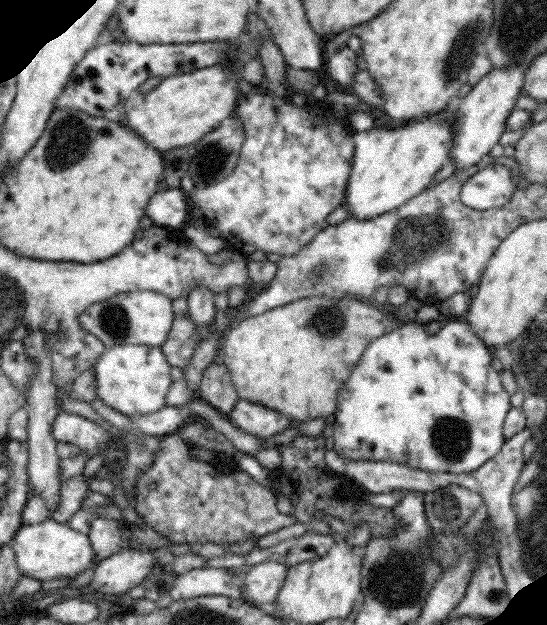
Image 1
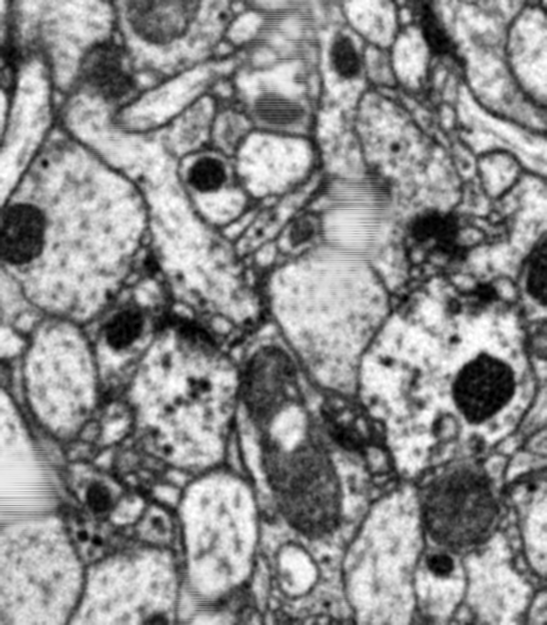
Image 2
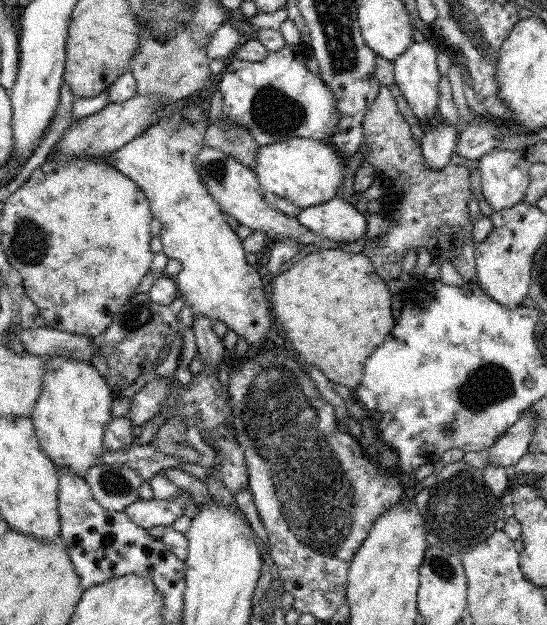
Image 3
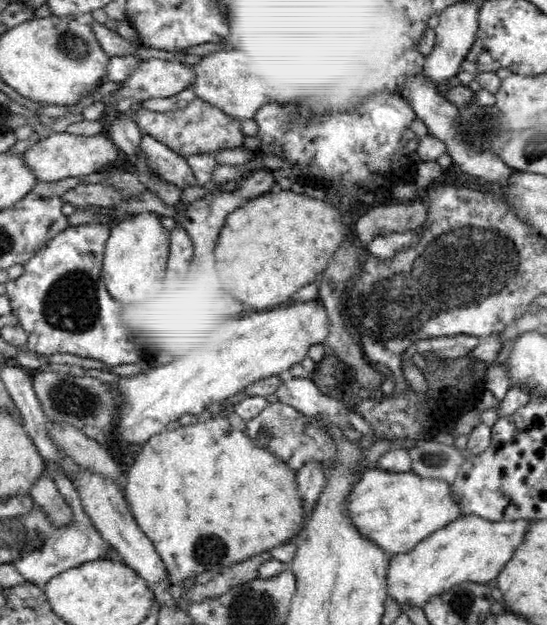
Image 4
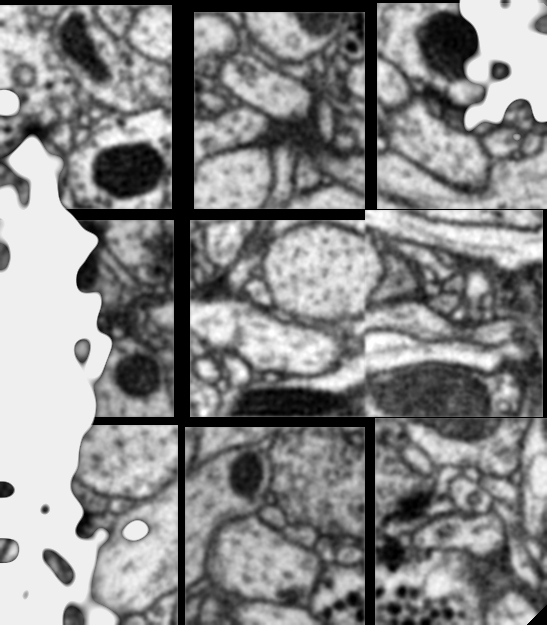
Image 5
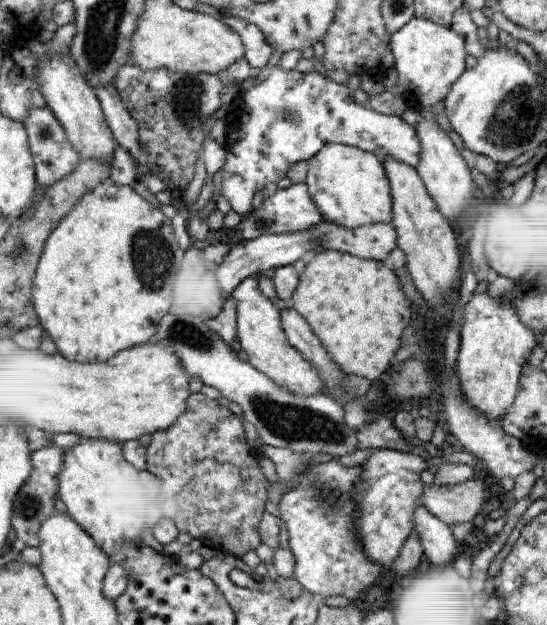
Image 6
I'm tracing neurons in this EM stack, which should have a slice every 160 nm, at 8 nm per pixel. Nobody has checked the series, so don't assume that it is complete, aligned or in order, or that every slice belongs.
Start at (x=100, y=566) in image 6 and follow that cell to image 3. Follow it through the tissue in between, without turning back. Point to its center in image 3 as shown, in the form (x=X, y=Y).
(x=4, y=453)

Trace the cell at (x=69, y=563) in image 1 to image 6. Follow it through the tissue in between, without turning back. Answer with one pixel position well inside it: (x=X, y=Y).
(x=431, y=57)

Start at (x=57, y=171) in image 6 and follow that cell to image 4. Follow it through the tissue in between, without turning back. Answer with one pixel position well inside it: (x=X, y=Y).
(x=74, y=544)

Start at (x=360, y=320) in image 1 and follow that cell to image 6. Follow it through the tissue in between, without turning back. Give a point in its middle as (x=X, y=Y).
(x=357, y=306)

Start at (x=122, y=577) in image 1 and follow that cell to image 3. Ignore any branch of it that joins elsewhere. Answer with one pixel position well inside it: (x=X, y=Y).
(x=416, y=73)

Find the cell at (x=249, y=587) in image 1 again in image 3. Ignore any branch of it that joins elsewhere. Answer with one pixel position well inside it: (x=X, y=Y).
(x=505, y=177)

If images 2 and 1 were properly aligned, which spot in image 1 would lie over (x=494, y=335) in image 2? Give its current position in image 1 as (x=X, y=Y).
(x=414, y=483)

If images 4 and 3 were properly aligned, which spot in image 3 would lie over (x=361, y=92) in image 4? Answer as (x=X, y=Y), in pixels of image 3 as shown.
(x=496, y=396)

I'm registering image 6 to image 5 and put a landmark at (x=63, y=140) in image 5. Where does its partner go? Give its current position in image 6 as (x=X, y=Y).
(x=265, y=46)

